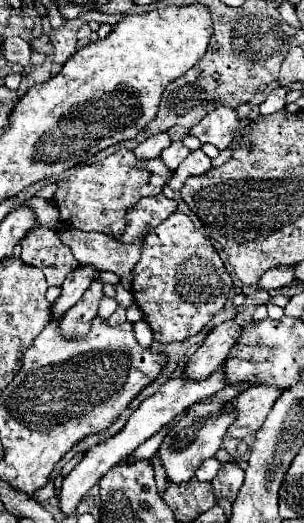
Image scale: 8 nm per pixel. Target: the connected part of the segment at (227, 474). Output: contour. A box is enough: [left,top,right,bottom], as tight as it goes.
[211,463,243,501]

